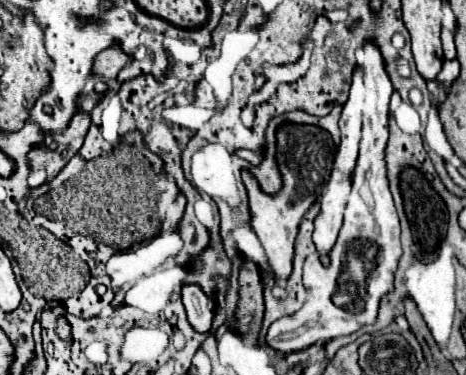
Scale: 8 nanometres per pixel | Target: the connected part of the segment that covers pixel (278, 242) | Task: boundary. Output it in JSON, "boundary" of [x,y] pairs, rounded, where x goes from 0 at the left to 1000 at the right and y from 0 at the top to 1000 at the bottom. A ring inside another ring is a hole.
{"boundary":[[[607,331],[594,341],[590,363],[594,363],[590,432],[607,480],[603,507],[594,507],[590,517],[564,512],[547,464],[530,448],[517,453],[517,475],[534,523],[539,603],[573,677],[590,741],[616,747],[629,715],[629,651],[642,613],[642,592],[650,571],[667,555],[667,544],[693,517],[706,485],[706,464],[719,427],[719,384],[710,357],[676,331]]]}

